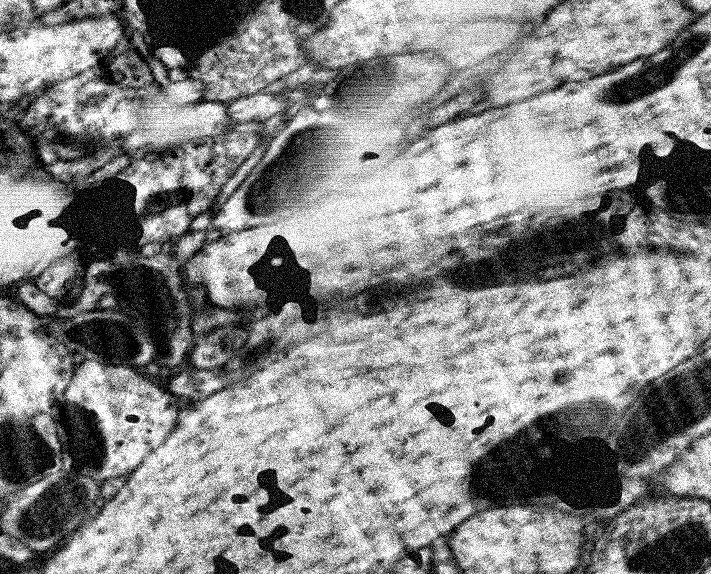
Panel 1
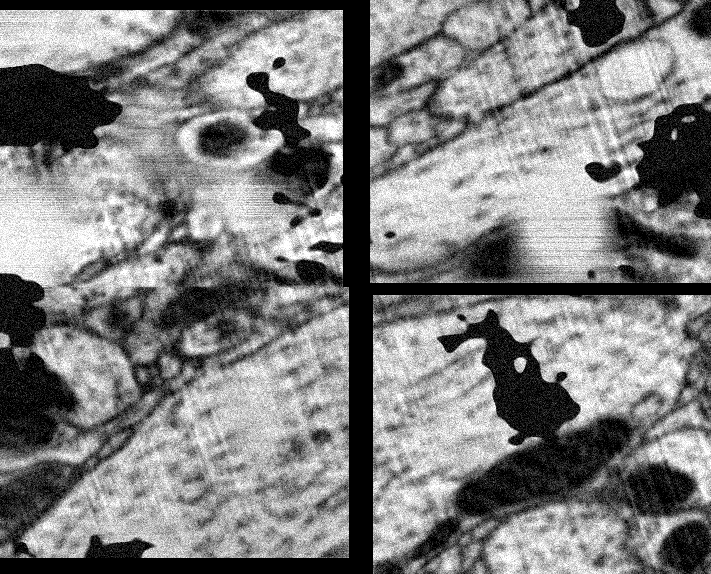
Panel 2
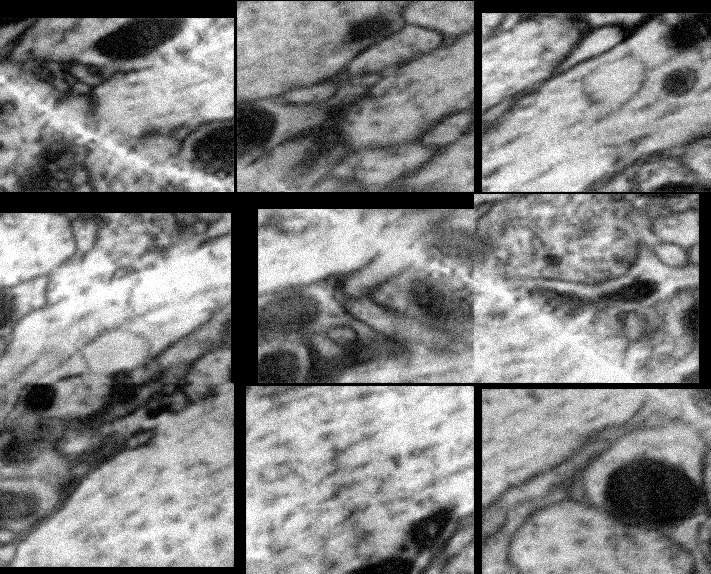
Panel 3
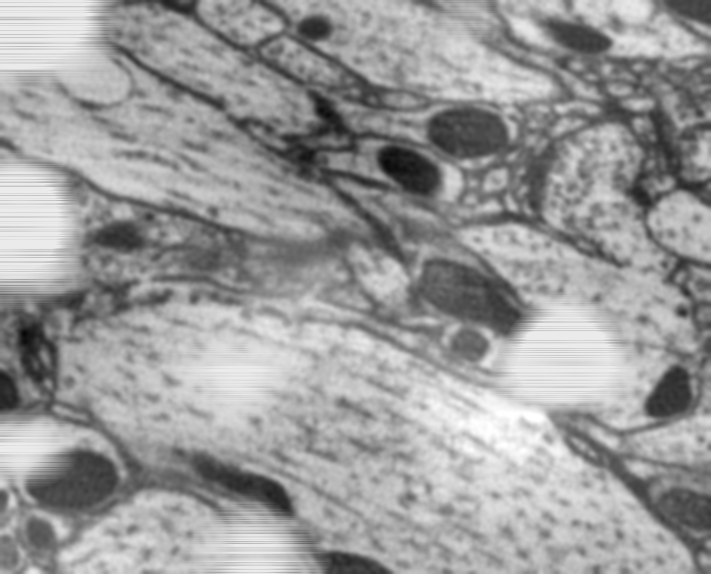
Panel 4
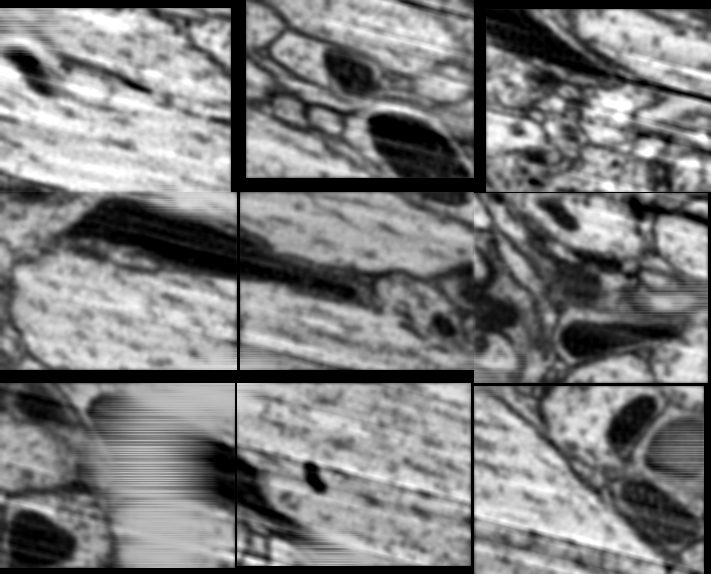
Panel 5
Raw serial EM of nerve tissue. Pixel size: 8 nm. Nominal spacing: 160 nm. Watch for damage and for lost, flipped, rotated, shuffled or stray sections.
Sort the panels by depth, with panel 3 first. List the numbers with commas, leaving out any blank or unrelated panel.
3, 4, 2, 5, 1

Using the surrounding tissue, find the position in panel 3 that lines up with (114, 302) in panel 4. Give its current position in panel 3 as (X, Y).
(571, 300)

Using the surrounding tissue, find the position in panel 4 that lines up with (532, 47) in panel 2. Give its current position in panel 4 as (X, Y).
(192, 52)

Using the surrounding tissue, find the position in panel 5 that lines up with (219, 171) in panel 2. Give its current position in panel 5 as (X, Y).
(490, 169)

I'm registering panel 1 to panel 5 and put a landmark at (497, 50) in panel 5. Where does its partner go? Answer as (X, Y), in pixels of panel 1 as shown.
(225, 42)

